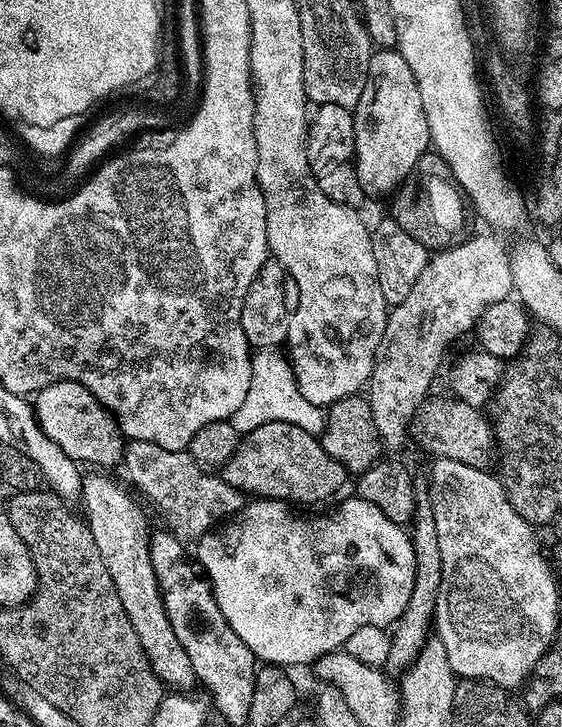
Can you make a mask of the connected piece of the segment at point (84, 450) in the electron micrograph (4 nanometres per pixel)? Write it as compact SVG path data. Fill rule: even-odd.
M69 380L54 382L35 393L34 411L46 438L54 441L71 460L96 464L92 466L119 465L123 461L126 437L116 417L86 386Z

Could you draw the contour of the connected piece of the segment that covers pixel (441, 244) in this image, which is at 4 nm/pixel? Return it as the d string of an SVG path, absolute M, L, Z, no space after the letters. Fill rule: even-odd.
M425 154L412 173L391 193L391 219L410 238L422 242L429 250L446 249L461 239L466 200L456 181L449 175L448 164L437 154Z

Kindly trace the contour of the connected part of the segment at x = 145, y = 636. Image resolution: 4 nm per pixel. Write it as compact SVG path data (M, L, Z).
M103 471L93 472L96 472L93 476L85 475L81 479L78 504L84 507L82 519L94 538L94 546L98 546L98 554L102 554L102 566L106 566L110 574L118 598L122 598L122 610L126 610L126 618L130 618L130 626L134 626L134 634L138 636L156 677L169 689L191 689L188 687L197 683L196 675L190 666L190 658L186 658L186 650L182 650L182 642L178 642L174 635L170 618L166 618L164 597L160 595L150 562L148 520L116 481L103 476L100 473Z

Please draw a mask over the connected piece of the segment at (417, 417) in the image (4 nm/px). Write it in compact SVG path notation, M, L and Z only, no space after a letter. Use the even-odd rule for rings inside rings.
M447 395L435 396L426 399L413 414L410 425L411 443L425 448L429 457L450 458L466 466L487 469L492 460L492 451L495 453L498 448L496 436L492 433L491 419L465 400L449 398Z

